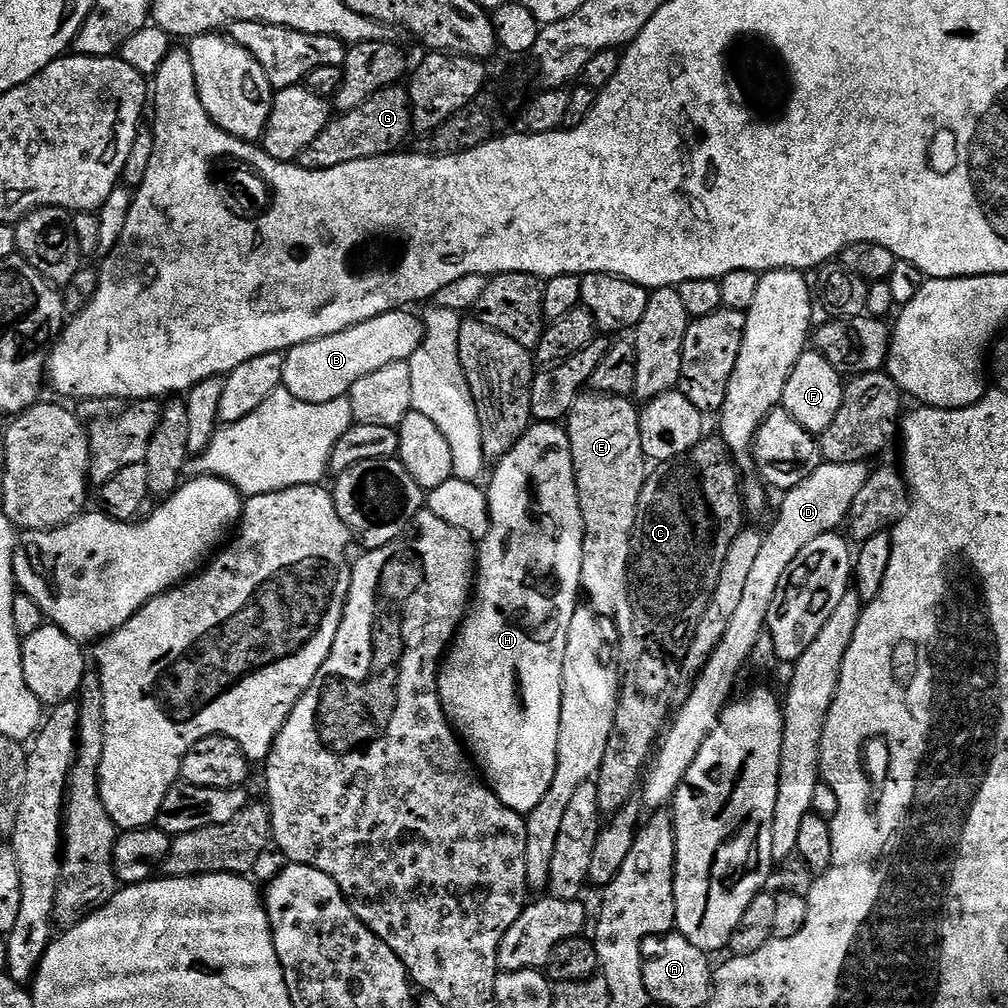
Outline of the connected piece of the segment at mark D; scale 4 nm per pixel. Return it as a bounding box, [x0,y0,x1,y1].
[642,462,870,810]

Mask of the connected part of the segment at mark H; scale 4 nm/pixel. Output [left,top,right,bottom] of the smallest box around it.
[440,423,584,814]

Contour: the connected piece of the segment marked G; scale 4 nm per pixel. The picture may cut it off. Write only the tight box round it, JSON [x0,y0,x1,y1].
[298,86,413,168]

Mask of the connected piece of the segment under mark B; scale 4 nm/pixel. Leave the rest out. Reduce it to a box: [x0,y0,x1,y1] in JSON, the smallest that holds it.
[282,311,426,404]

